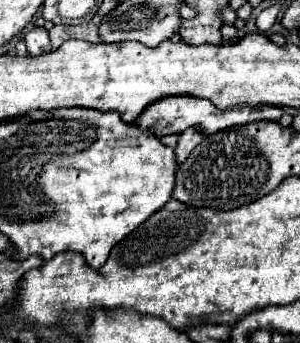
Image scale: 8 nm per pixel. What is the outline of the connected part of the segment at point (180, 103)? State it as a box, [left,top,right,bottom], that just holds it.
[135,95,283,137]

